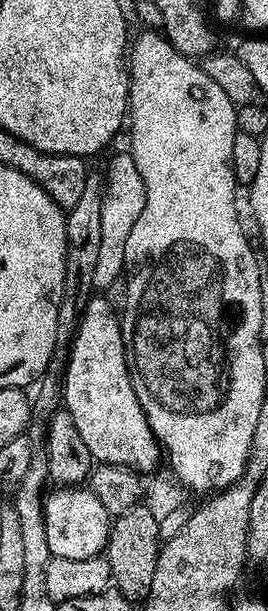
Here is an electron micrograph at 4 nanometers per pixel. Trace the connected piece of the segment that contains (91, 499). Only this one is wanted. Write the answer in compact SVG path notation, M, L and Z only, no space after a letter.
M58 486L53 490L47 491L42 501L44 534L48 536L48 550L51 556L92 558L93 556L103 555L110 537L112 518L108 514L108 510L104 510L104 505L100 503L100 498L96 498L96 494L92 494L92 490L88 486Z

